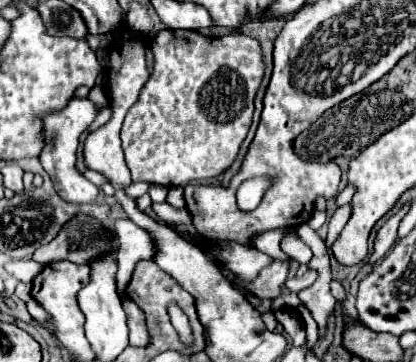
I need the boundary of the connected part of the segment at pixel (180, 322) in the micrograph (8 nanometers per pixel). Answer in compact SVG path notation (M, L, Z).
M169 303L167 310L171 323L178 332L180 341L188 346L192 345L193 334L187 316L183 313L177 303Z

